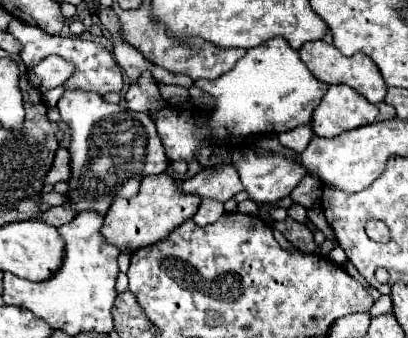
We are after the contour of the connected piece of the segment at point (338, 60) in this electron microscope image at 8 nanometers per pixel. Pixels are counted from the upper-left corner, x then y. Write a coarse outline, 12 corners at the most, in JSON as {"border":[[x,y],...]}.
{"border":[[326,41],[302,45],[300,59],[328,85],[346,83],[370,103],[386,83],[368,55],[346,57]]}

